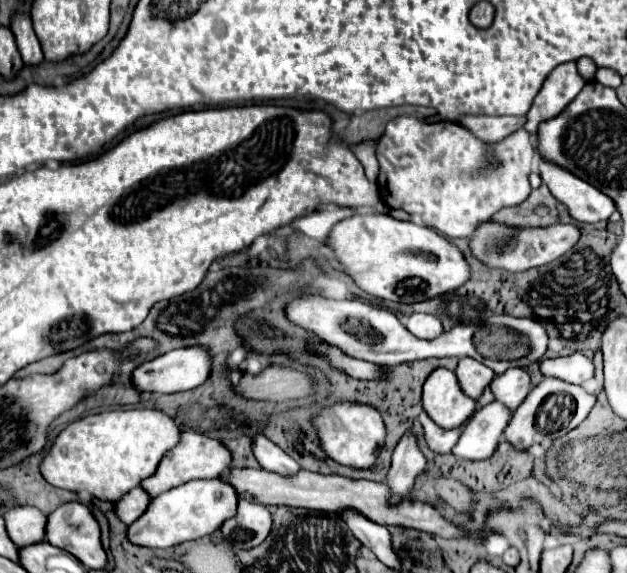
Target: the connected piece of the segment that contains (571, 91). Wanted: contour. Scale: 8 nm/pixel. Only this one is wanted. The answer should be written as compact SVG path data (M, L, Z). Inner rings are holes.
M575 62L559 64L545 80L541 92L535 96L531 110L527 112L525 130L529 134L537 132L539 122L557 116L585 86L587 82L577 70Z

